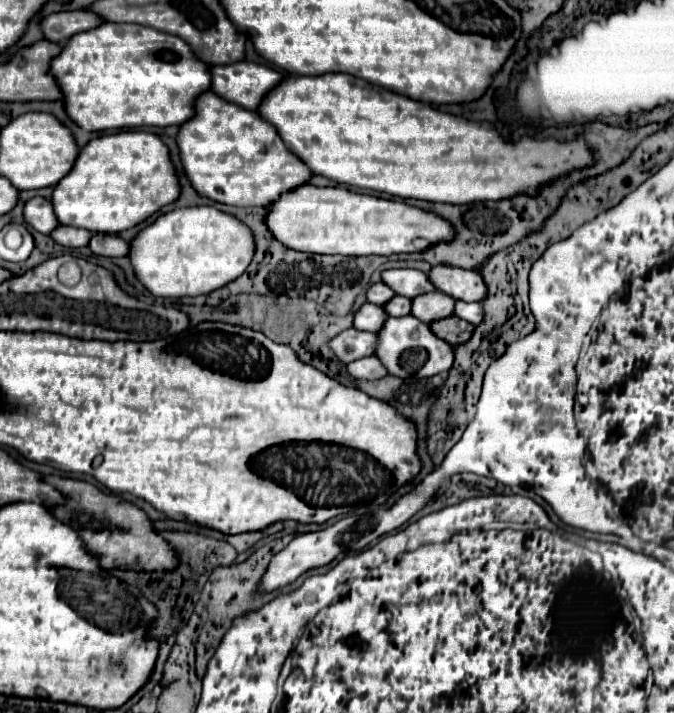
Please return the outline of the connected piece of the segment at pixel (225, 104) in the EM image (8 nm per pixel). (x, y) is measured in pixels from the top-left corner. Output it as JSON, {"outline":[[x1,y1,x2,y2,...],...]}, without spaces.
{"outline":[[212,91,198,97,196,115,180,127,176,141,194,189,224,205,270,207,282,193,306,185,314,175,284,145,274,125,264,121,256,111,242,109]]}

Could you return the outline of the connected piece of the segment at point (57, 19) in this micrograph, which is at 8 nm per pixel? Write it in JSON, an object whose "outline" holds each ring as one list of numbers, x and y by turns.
{"outline":[[82,9,82,11,62,11,62,13,52,13,48,17,42,19,42,31,46,35,46,39,58,43,58,41,66,41,70,39,74,33,86,31,86,29,94,29,98,25,102,25,104,19,96,13,92,13,90,9]]}

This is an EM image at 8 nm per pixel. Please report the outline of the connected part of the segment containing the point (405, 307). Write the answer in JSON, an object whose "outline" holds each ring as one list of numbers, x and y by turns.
{"outline":[[396,295,394,301,390,301,390,305,384,305,384,309,386,309,386,313,390,317,404,317,404,315,408,315,412,311,412,301,408,297]]}

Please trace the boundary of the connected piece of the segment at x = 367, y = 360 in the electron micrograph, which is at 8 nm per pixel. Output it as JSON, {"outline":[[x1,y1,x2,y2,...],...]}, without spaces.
{"outline":[[362,357,354,363,348,365,350,369,350,375,356,377,356,379,366,379,366,381,376,381,376,379,382,379,388,375,388,369,380,363,378,357]]}

